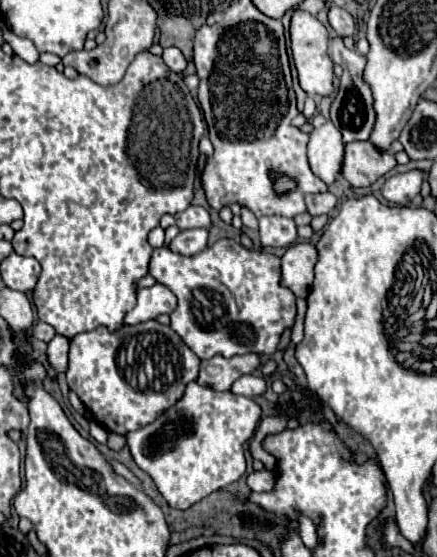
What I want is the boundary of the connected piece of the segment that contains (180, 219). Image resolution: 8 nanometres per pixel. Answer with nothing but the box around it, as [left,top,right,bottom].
[175,206,211,230]

